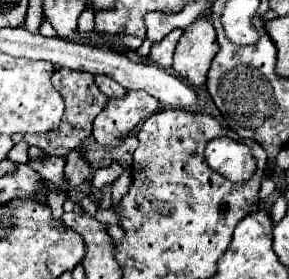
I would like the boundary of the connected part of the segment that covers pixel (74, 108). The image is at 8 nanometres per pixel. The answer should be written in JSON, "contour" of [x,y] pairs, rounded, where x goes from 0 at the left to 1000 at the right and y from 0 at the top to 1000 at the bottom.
{"contour":[[[190,254],[176,290],[183,290],[183,312],[211,333],[211,348],[225,362],[225,412],[211,419],[211,441],[204,441],[197,470],[170,470],[170,477],[149,477],[149,484],[100,484],[93,477],[93,484],[80,484],[80,498],[93,505],[93,520],[135,527],[163,556],[218,563],[246,534],[280,520],[301,491],[315,491],[322,427],[370,376],[377,348],[343,326],[343,312],[329,305],[329,269],[301,262],[301,254]]]}

